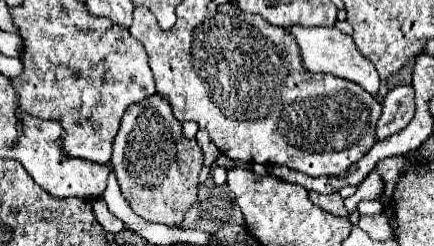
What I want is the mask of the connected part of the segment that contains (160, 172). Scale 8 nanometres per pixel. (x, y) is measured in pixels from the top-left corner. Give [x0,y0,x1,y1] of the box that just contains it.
[111,94,203,226]

